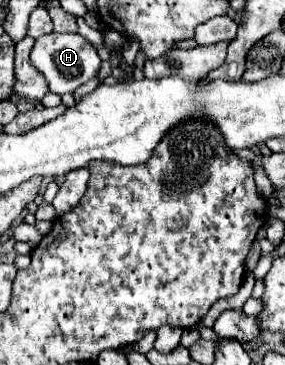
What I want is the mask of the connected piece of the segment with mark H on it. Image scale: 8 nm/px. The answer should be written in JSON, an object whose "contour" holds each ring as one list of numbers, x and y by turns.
{"contour":[[49,33,35,41,35,47,31,51,31,65,45,77,51,93,65,95,65,93,73,93,77,87,81,87,91,77,95,77,99,73,101,59,95,47,89,41,85,41,81,35]]}

